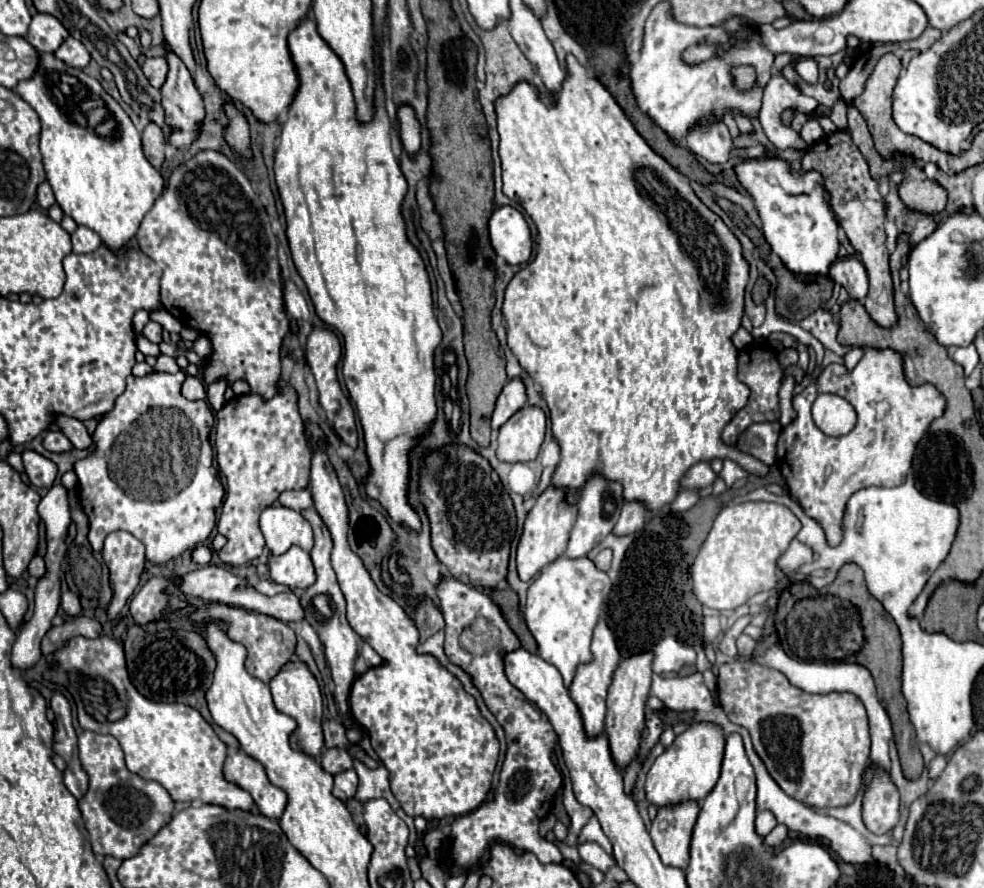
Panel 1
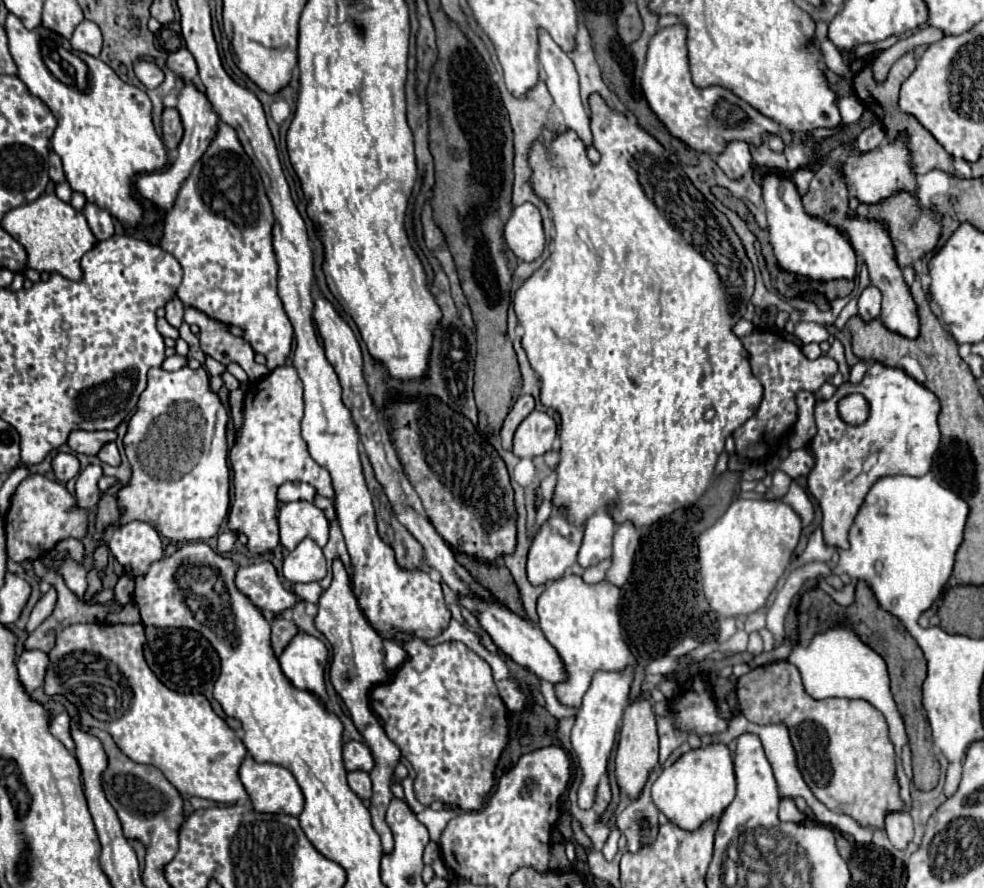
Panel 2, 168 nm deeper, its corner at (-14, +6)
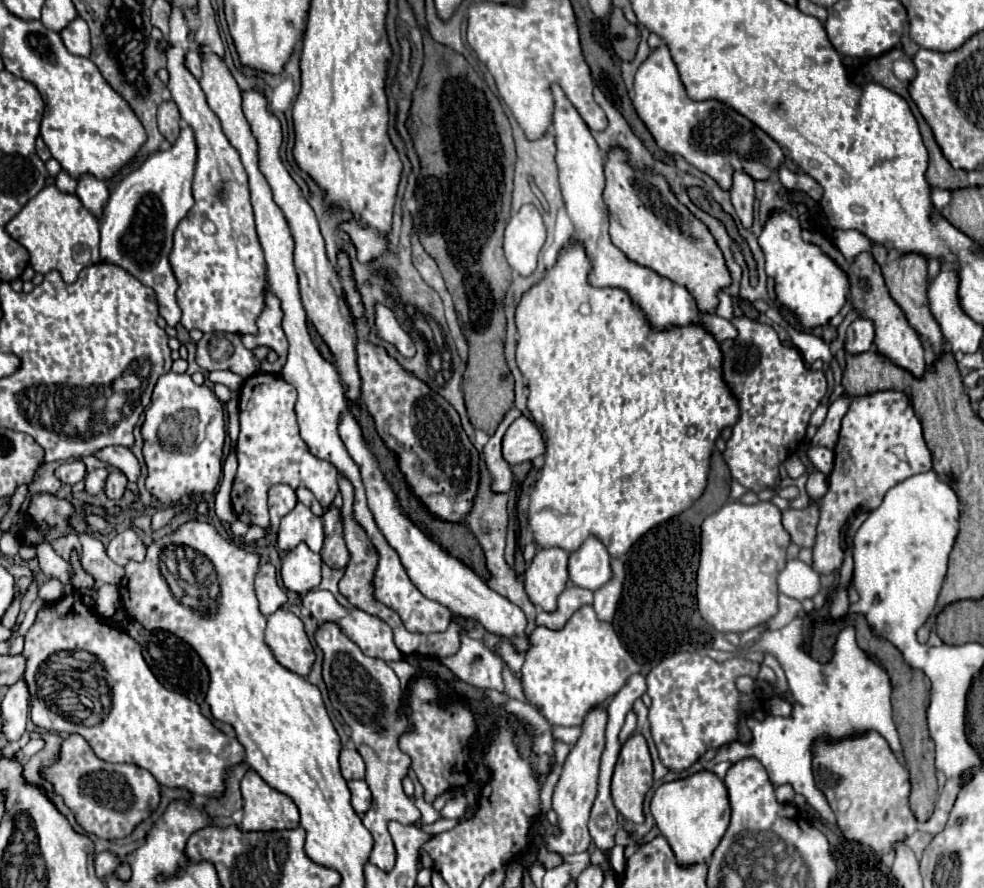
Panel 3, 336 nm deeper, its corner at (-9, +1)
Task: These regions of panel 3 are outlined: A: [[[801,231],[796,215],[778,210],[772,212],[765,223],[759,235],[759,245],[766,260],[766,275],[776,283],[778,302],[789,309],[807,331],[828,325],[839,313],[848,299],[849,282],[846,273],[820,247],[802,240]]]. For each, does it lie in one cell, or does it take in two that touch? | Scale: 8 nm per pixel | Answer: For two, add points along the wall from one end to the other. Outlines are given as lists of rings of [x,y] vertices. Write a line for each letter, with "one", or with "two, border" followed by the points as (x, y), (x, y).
A: one

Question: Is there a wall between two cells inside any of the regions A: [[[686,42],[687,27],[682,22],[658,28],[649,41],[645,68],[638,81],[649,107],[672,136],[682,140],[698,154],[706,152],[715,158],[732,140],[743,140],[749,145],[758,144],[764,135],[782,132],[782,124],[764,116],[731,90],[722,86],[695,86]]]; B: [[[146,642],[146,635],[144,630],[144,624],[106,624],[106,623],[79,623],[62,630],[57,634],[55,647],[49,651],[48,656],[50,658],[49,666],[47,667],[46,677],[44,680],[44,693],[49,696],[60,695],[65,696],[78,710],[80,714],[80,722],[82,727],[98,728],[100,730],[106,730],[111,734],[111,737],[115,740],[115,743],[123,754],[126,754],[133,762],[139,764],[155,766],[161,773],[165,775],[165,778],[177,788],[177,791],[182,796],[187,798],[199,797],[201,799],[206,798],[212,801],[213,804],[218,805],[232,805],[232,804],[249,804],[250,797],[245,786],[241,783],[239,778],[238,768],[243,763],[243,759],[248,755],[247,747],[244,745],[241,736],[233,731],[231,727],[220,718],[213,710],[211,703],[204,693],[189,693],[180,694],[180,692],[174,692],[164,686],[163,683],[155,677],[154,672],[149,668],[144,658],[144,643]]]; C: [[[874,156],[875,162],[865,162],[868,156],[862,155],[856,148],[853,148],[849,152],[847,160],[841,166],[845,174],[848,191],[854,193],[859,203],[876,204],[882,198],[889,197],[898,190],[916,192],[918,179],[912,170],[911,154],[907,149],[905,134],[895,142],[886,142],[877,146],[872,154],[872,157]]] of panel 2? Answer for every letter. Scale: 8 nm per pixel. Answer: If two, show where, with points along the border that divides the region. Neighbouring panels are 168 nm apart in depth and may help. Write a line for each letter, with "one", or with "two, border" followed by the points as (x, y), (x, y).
A: one
B: one
C: one

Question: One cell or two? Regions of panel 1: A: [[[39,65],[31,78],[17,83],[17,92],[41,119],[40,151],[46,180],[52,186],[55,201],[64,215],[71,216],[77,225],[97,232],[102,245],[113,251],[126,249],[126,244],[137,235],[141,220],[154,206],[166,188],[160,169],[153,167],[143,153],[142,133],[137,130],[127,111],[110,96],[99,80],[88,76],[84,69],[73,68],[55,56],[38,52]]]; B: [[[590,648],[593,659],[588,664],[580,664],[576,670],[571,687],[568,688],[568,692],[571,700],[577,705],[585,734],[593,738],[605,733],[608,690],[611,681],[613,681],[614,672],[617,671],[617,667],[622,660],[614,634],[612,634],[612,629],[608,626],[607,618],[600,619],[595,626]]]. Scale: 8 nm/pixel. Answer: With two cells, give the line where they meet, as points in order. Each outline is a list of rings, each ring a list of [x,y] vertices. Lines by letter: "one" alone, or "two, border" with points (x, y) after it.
A: one
B: one

